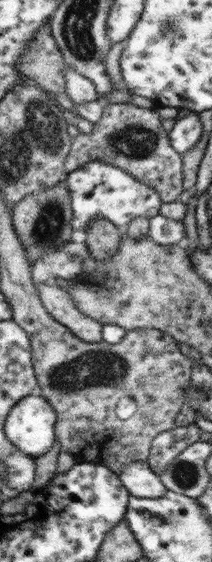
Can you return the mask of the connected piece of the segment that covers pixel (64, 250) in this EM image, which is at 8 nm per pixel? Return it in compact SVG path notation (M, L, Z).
M86 242L63 243L61 249L41 255L32 265L32 280L36 285L52 282L55 277L70 280L81 273L81 264L91 257Z

